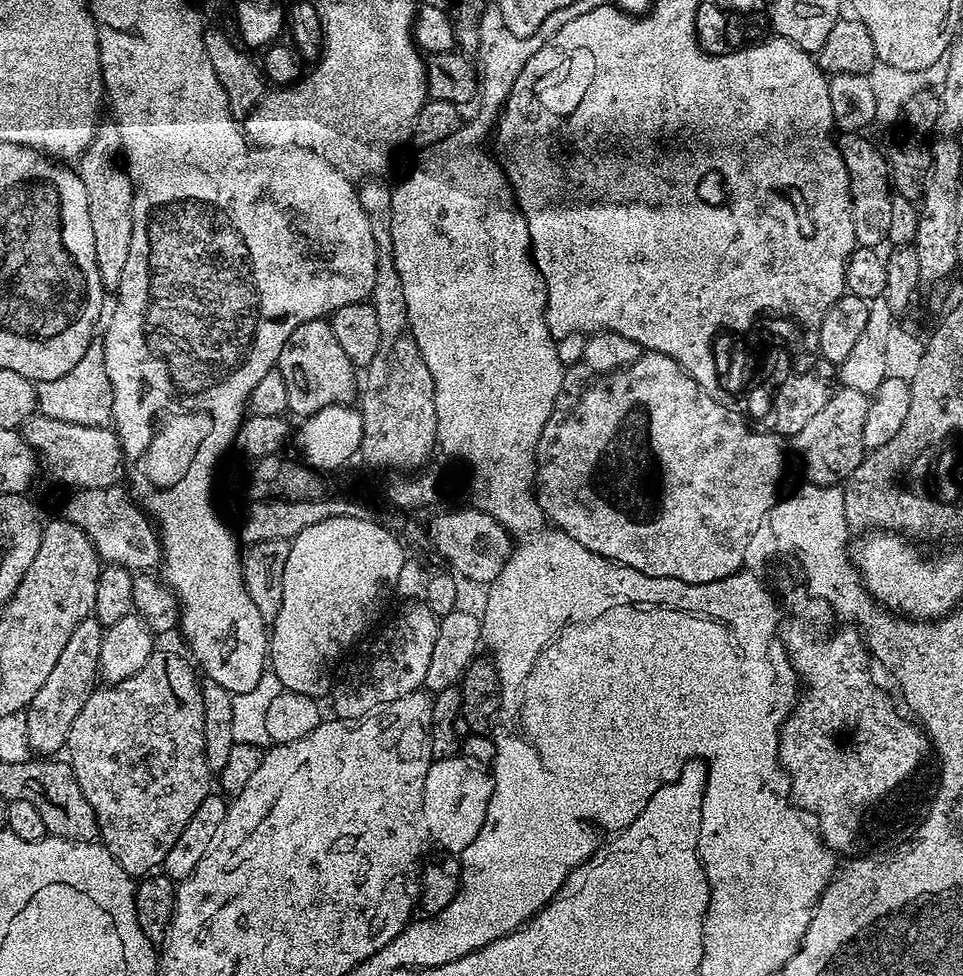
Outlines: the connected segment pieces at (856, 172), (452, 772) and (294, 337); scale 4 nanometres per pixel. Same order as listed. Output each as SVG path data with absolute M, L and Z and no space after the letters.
M846 132L839 137L838 143L840 145L840 153L842 158L846 162L846 174L848 175L848 181L850 182L850 198L852 199L852 217L854 218L854 238L856 239L857 245L862 248L874 248L879 249L881 247L880 243L883 245L888 239L888 231L890 230L890 202L894 195L893 189L890 187L890 177L889 177L889 165L888 157L883 151L876 149L870 141L867 140L867 135L861 134L859 132Z
M462 756L433 759L426 772L422 792L422 808L429 839L451 855L457 856L461 849L470 846L484 828L486 810L489 809L495 784L491 775L472 766Z
M324 320L302 322L282 346L276 368L286 382L286 402L291 415L307 418L331 404L347 401L353 395L357 369L346 358L338 338L334 338L331 323Z

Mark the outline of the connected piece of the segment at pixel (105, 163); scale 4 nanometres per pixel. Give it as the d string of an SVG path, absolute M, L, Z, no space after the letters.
M101 122L96 125L96 133L90 146L78 158L78 171L82 186L86 186L86 202L90 206L90 227L94 230L94 258L98 264L98 274L106 290L119 289L122 270L126 270L126 257L130 254L130 233L134 230L132 221L132 180L128 169L122 163L122 134L118 134L115 122Z

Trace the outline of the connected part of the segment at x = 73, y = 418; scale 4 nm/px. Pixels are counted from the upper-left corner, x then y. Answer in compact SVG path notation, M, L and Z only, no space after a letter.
M93 337L81 361L68 374L58 379L39 380L35 385L37 409L41 415L95 428L105 427L111 421L113 390L106 374L103 337Z

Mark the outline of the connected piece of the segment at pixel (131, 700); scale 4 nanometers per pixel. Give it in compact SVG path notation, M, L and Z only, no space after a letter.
M153 651L138 674L92 691L82 710L78 710L74 726L70 726L66 760L72 765L78 786L82 786L82 794L86 794L86 802L90 802L90 810L94 810L99 843L133 878L155 873L163 865L170 846L182 834L186 822L194 818L194 810L210 795L202 734L201 681L196 680L197 673L189 664L176 652Z

